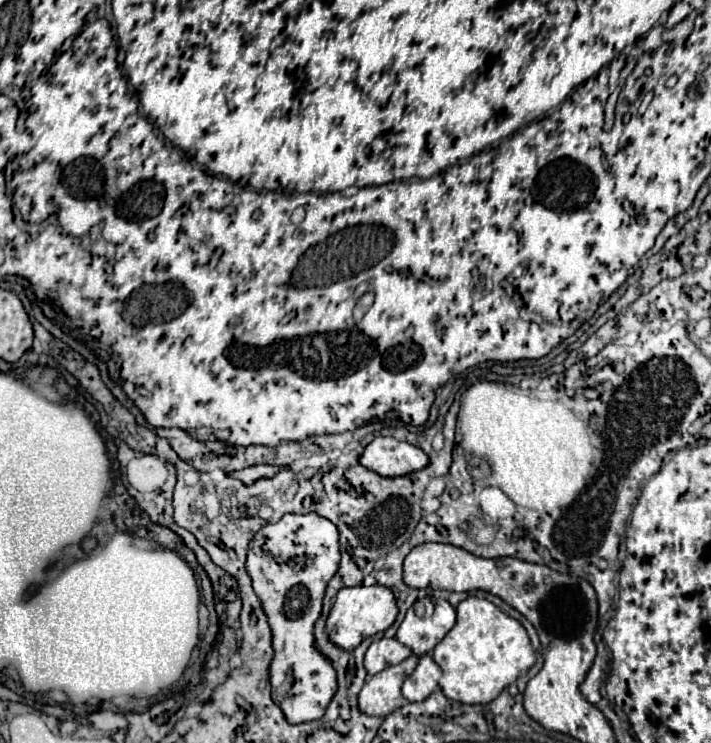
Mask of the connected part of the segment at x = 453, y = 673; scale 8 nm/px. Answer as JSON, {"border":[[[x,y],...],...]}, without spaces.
{"border":[[[469,596],[457,606],[457,622],[435,646],[433,658],[443,670],[439,686],[447,698],[461,704],[489,704],[535,664],[535,650],[515,618],[485,598]]]}

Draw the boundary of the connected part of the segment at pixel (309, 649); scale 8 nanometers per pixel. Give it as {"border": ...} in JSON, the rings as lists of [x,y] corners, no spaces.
{"border":[[[285,514],[279,522],[267,524],[261,528],[255,538],[249,544],[249,554],[247,554],[247,572],[253,580],[255,594],[259,596],[263,610],[269,618],[269,626],[273,632],[273,648],[275,648],[275,658],[271,662],[271,696],[275,704],[285,712],[287,722],[291,724],[301,724],[301,722],[311,722],[319,720],[325,714],[325,708],[329,706],[335,690],[337,690],[337,674],[335,668],[327,658],[323,658],[317,648],[315,648],[315,638],[313,638],[313,626],[321,614],[321,602],[325,588],[329,580],[335,576],[339,570],[339,532],[337,526],[315,514]]]}

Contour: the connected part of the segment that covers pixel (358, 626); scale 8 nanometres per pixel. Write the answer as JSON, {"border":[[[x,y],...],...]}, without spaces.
{"border":[[[353,586],[353,588],[343,588],[339,590],[335,604],[329,612],[327,618],[327,636],[329,640],[339,646],[341,650],[355,650],[365,638],[377,634],[377,632],[385,632],[397,618],[397,604],[395,604],[395,596],[391,590],[387,590],[385,586]]]}

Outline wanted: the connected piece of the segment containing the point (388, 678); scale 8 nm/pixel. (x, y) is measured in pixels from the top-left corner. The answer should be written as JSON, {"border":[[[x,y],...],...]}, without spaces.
{"border":[[[409,656],[401,664],[389,666],[387,670],[371,676],[371,680],[365,682],[363,690],[359,692],[359,710],[369,716],[385,718],[387,714],[403,708],[407,700],[401,694],[401,686],[405,678],[415,670],[417,662],[419,656]]]}

